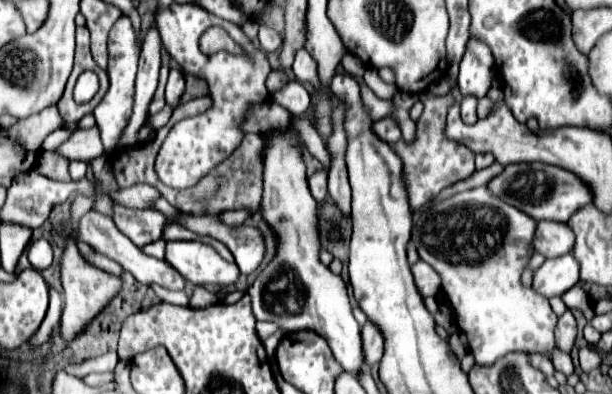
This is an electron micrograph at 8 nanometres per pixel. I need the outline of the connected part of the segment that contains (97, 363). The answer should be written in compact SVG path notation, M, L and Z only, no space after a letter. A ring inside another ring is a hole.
M109 351L105 355L89 359L81 365L69 365L65 371L75 375L75 377L85 377L93 372L109 372L113 371L118 364L118 355L116 351ZM117 357L117 359L115 358ZM116 359L116 360L115 360Z

